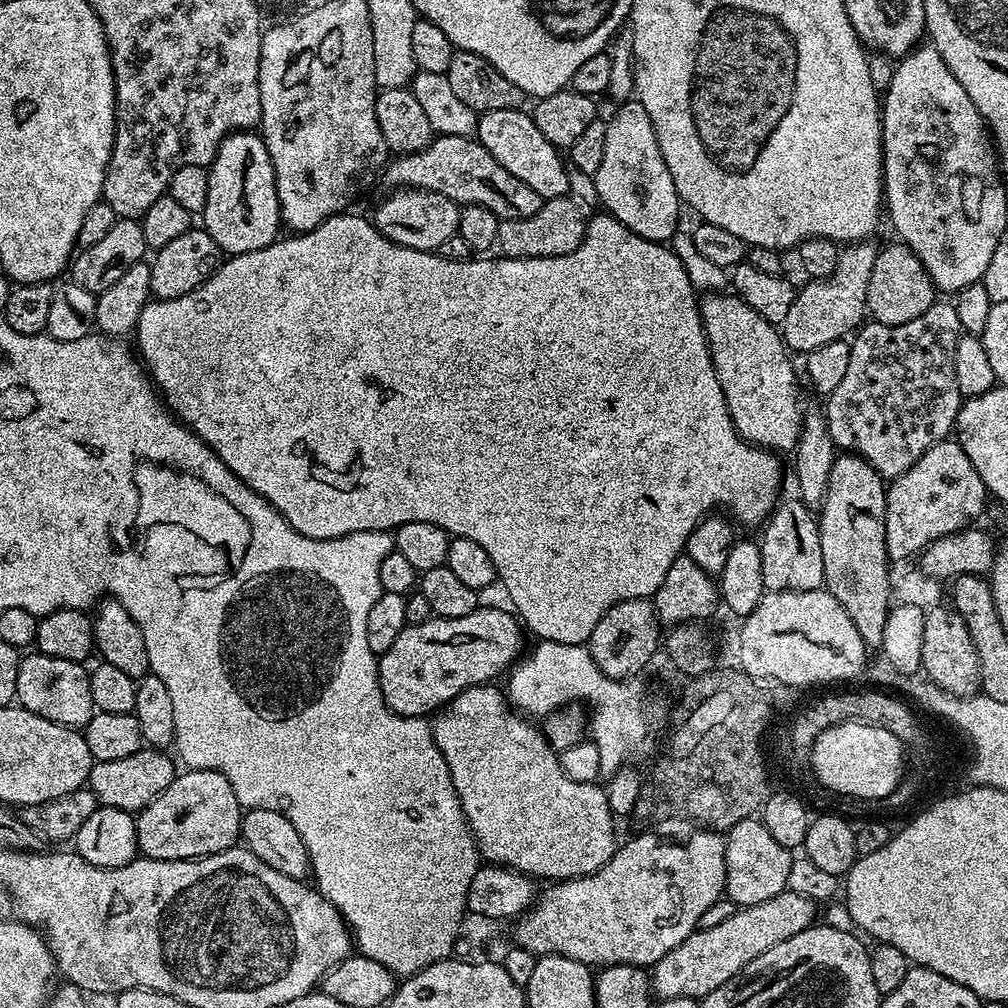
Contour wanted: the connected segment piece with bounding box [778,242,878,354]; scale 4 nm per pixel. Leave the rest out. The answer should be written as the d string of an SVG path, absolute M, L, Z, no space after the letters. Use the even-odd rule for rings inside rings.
M852 242L845 248L848 249L840 252L831 274L799 285L786 318L778 326L785 348L793 353L806 354L810 350L818 350L818 346L826 346L826 342L843 340L855 333L865 319L868 310L866 290L870 286L870 270L874 270L878 248L872 242Z

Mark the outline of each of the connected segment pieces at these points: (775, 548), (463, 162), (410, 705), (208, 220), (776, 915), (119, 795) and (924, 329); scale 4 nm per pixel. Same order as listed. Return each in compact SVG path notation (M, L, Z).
M799 498L781 499L772 509L763 525L764 537L758 543L762 554L762 582L769 592L815 592L824 588L824 571L822 570L822 542L820 525L817 517L810 513L809 505Z
M437 135L421 152L410 152L389 159L383 173L392 190L401 188L425 188L437 192L461 206L477 204L486 206L500 221L514 218L530 218L542 210L545 200L526 182L514 178L506 166L501 166L498 158L472 136Z
M477 606L470 614L466 614L466 618L433 618L421 624L405 626L402 634L398 634L398 638L390 645L390 650L378 656L380 689L391 712L397 712L399 716L428 718L439 713L453 698L462 694L462 690L472 688L475 684L495 681L495 676L503 677L521 659L526 637L519 619L505 608Z
M252 130L233 132L220 143L218 154L208 168L208 197L202 219L204 231L214 238L221 253L228 256L262 250L281 235L282 221L274 166L270 162L263 135Z
M785 890L749 908L737 907L736 912L719 926L697 927L686 938L686 942L674 946L666 958L651 965L653 993L660 1000L681 996L699 1001L718 990L718 986L741 975L747 964L766 954L766 950L774 950L778 942L786 942L786 938L794 938L794 934L802 934L802 930L813 927L818 920L815 902L800 892L792 891Z
M145 746L127 758L118 758L118 762L97 760L88 775L87 787L92 789L103 807L139 814L147 804L154 802L154 798L158 798L158 794L162 794L162 790L166 790L166 786L170 786L170 782L174 782L178 774L173 757L168 755L167 751Z
M952 302L934 303L926 314L918 314L918 318L910 322L865 323L851 337L850 363L842 383L826 398L828 429L837 449L870 462L878 475L895 478L910 470L910 466L914 466L914 462L918 462L930 446L939 440L949 439L956 427L962 403L958 378L954 374L954 350L958 350L961 335L958 310Z

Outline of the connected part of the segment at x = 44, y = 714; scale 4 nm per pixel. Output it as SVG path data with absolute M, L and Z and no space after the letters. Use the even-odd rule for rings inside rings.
M43 654L36 656L25 655L18 666L18 682L16 683L15 703L19 707L30 710L50 722L58 722L67 728L77 730L83 729L90 722L94 711L92 706L92 695L90 694L90 672L83 663L75 664L66 658L54 658Z

